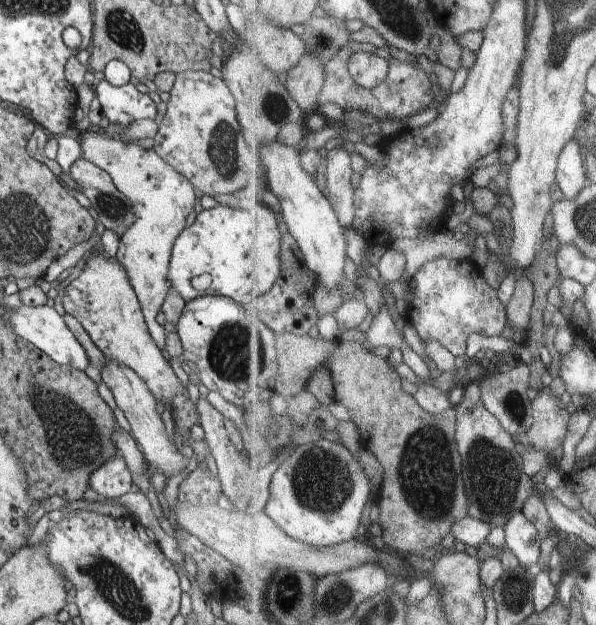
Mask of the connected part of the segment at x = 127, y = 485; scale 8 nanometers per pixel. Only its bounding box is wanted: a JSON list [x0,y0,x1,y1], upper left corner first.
[89,451,131,499]

